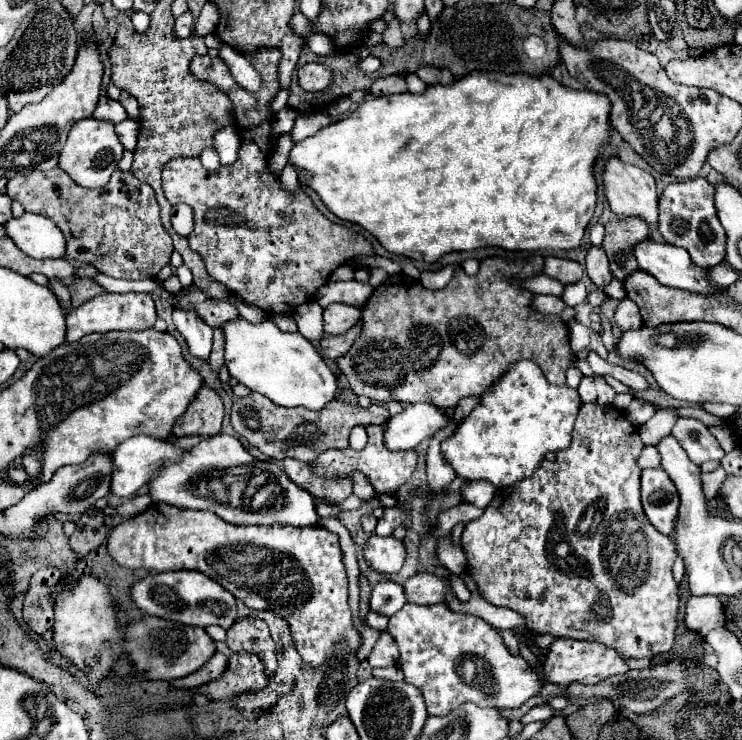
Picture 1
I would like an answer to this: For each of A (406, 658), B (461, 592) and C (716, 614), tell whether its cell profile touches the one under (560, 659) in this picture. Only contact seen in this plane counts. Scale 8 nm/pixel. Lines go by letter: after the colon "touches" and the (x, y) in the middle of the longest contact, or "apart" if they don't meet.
A: touches (545, 670)
B: apart
C: apart

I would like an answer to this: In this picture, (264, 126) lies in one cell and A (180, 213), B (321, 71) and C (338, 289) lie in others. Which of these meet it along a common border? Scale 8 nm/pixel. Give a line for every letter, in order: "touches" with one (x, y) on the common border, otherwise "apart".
A: touches (193, 214)
B: apart
C: touches (319, 288)

